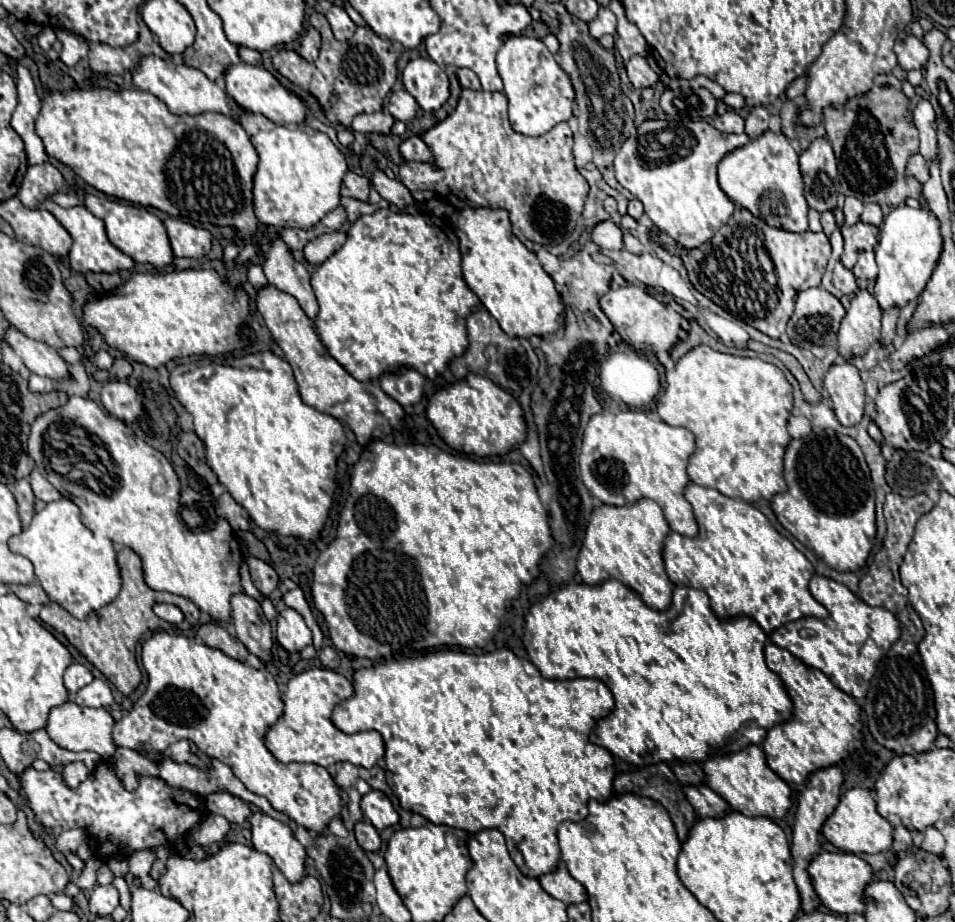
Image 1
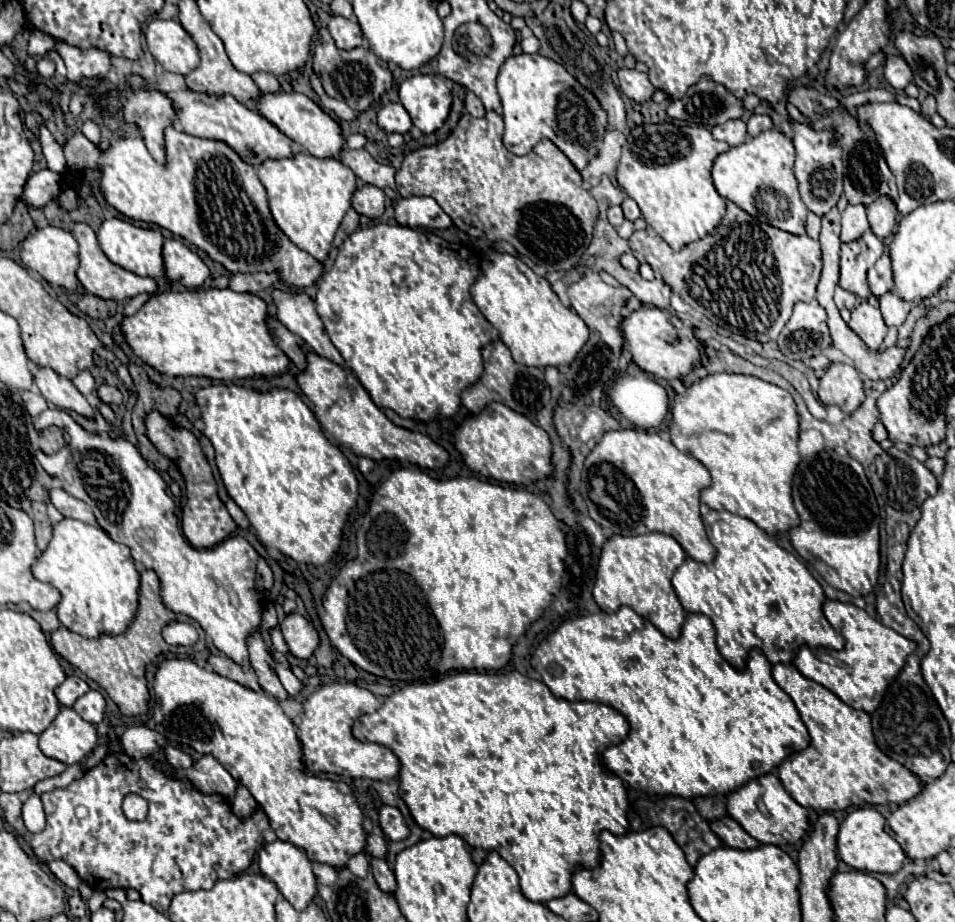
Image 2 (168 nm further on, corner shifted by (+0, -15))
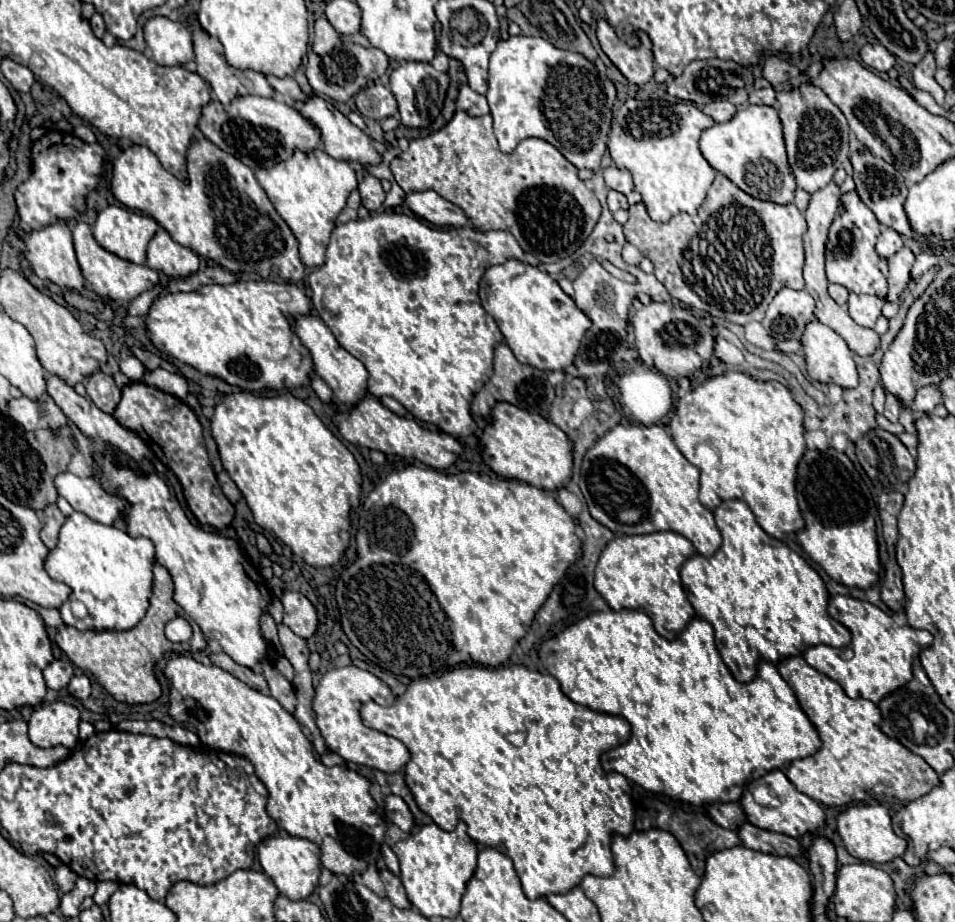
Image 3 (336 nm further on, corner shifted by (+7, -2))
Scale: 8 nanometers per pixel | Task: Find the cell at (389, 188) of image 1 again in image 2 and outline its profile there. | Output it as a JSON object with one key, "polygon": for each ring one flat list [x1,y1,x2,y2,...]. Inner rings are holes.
{"polygon":[[400,198,394,202,396,222,410,228,444,230,452,226,450,216,438,206,434,198]]}

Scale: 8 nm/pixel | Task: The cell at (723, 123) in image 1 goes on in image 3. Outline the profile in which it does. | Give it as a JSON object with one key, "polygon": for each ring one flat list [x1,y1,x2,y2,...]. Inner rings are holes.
{"polygon":[[715,101,715,103,705,105,701,111,705,115,709,115,715,123,727,123,737,113,737,107,733,103,727,103,727,101]]}

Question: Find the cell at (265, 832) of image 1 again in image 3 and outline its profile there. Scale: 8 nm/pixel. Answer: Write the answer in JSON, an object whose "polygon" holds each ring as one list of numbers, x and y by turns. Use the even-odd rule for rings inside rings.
{"polygon":[[273,835,263,839,257,845,257,857,263,867,263,871,273,879,281,895,289,899,307,899,313,889,319,885,319,873,321,873,321,863,319,863,319,849,315,843,301,839,301,837,291,837,291,835]]}

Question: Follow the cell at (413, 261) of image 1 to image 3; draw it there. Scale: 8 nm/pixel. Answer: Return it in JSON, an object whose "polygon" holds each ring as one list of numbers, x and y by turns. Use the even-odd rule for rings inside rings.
{"polygon":[[373,213,367,219,355,219,343,225,337,225,331,233,331,243,327,247,327,257,325,263,321,267,317,267,311,275,309,275,309,291,311,291,311,303,313,309,317,311,317,315,325,321,325,325,331,329,331,333,335,335,337,343,349,351,353,357,357,357,365,369,369,371,369,393,375,397,383,397,389,395,393,399,397,399,417,421,421,423,431,423,437,425,441,431,449,433,449,435,459,435,459,437,467,437,469,433,475,431,475,421,471,419,471,395,475,391,479,391,479,387,483,387,483,383,487,383,487,379,491,377,493,371,493,349,497,343,503,341,503,335,497,327,497,323,493,319,487,321,487,313,485,309,481,309,481,301,477,295,477,285,479,279,483,275,483,271,489,265,495,263,505,263,507,259,523,259,523,249,517,243,517,239,507,233,507,231,489,231,489,233,481,233,475,231,471,227,461,227,461,229,441,229,441,227,433,227,427,225,425,221,417,219,417,217,407,217,403,213]]}

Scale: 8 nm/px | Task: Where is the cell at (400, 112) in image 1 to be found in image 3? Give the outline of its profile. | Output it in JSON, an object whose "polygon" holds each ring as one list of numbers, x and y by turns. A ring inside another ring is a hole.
{"polygon":[[383,85,365,87,357,95,355,105,357,105,357,109,359,109,359,113,363,117,375,119,375,121,381,121,381,119,387,119,387,117,395,117,399,113,395,95]]}

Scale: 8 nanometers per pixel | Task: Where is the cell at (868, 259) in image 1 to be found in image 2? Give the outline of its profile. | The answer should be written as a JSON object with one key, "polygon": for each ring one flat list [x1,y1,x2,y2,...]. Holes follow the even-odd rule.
{"polygon":[[884,254,868,272,868,284,870,290,876,298,880,298,882,294,886,294,890,290,890,282,892,282,892,268,890,268,890,256]]}

